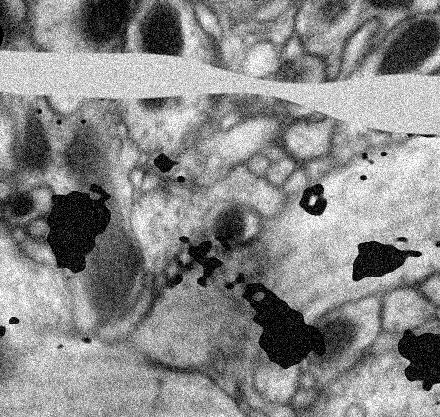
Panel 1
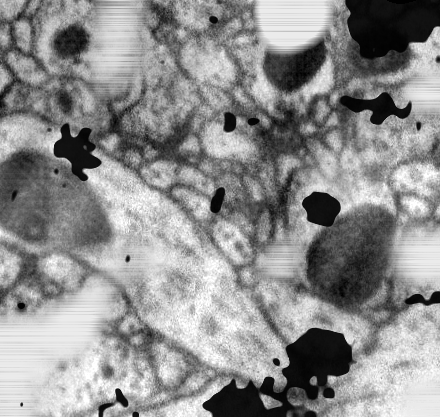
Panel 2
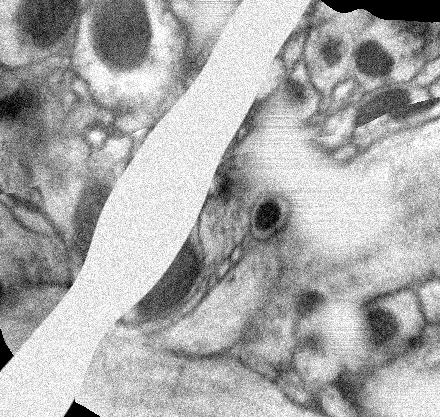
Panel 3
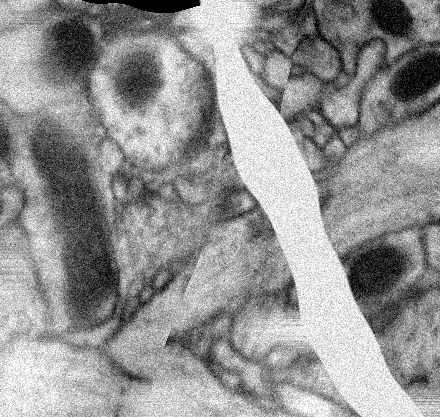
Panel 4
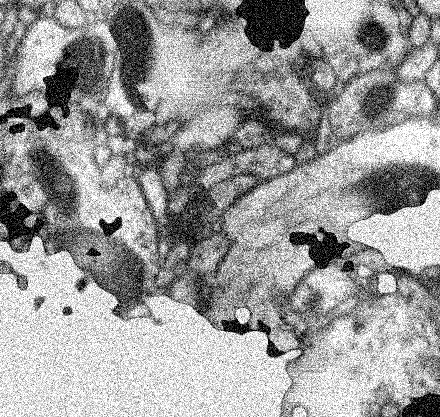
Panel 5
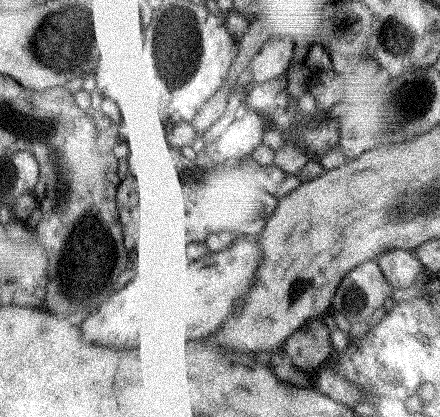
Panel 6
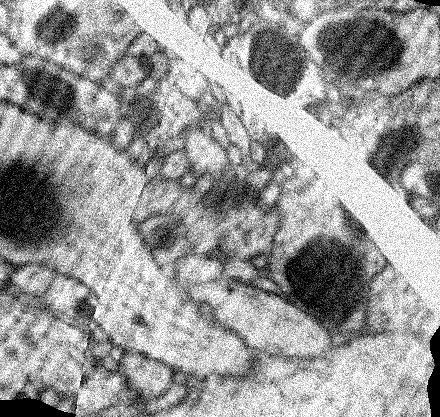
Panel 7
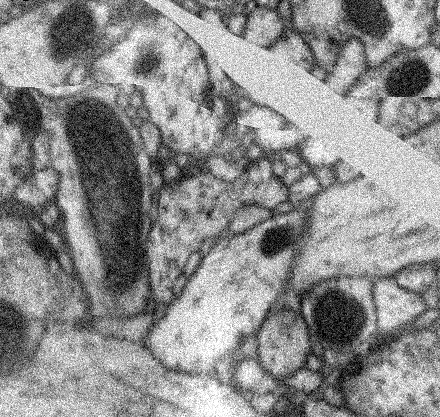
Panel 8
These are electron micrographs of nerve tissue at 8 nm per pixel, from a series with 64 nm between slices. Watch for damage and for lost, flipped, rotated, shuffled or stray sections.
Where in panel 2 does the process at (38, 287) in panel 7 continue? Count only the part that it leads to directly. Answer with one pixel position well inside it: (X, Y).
(56, 267)

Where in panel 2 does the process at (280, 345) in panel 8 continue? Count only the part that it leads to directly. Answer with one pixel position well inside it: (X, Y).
(170, 367)

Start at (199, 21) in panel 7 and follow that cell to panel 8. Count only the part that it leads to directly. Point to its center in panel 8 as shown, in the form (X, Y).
(263, 28)

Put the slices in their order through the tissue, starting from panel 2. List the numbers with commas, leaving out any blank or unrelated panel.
2, 5, 7, 6, 3, 1, 4, 8

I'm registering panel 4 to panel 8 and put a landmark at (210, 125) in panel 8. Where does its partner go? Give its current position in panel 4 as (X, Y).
(178, 146)

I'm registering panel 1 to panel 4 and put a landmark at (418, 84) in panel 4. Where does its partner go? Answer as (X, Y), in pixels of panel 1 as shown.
(413, 56)

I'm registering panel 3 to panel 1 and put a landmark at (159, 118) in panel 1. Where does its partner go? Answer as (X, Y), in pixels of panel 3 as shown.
(129, 78)

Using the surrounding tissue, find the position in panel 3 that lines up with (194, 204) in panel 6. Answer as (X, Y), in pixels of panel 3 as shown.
(229, 220)

